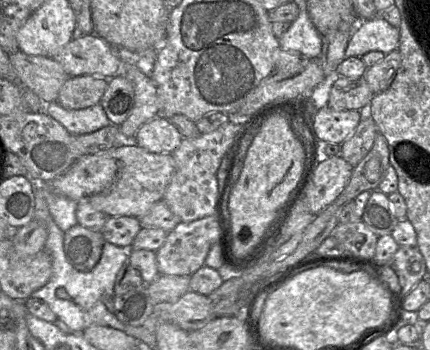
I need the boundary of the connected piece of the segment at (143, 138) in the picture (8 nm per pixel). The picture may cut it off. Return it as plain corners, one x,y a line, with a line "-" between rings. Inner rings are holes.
158,115
143,124
134,142
152,153
172,153
181,144
183,136
168,118

